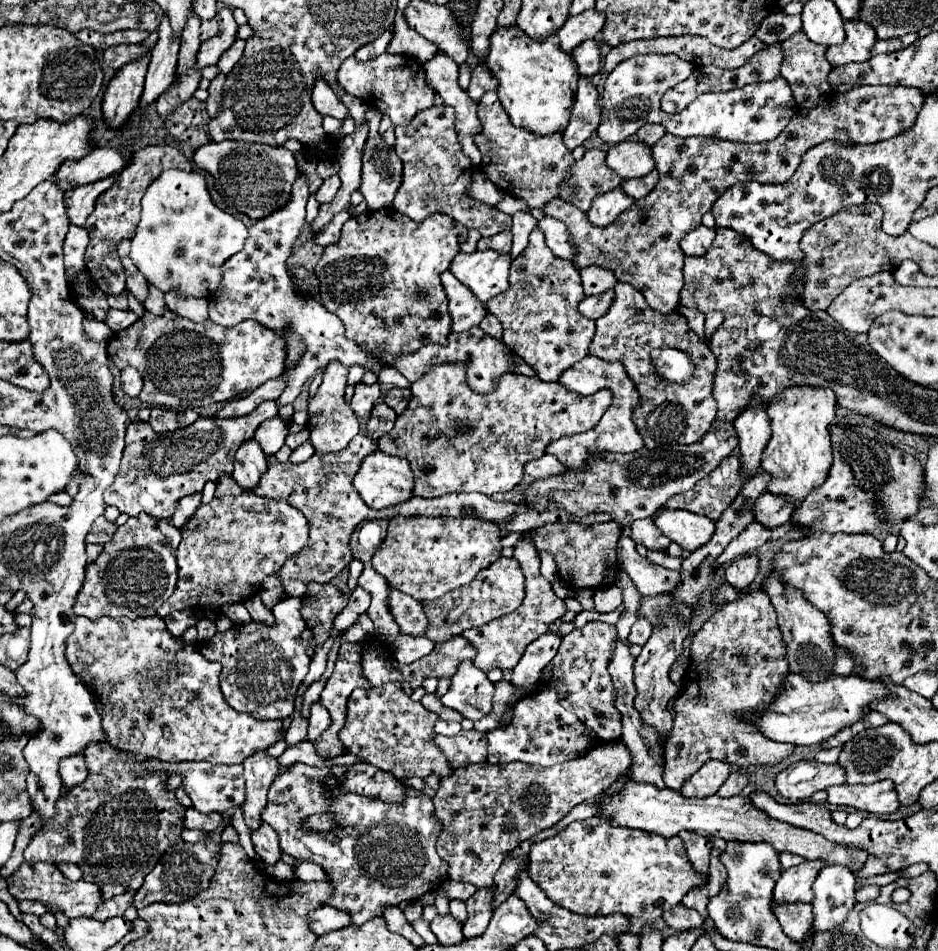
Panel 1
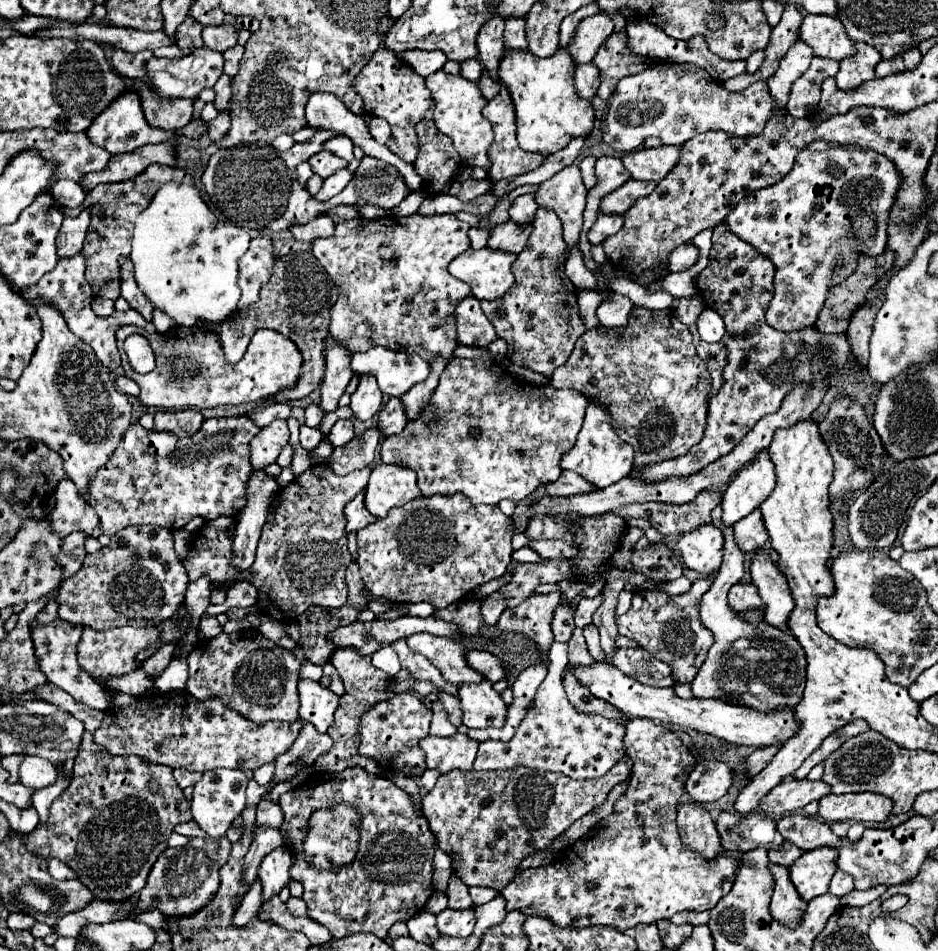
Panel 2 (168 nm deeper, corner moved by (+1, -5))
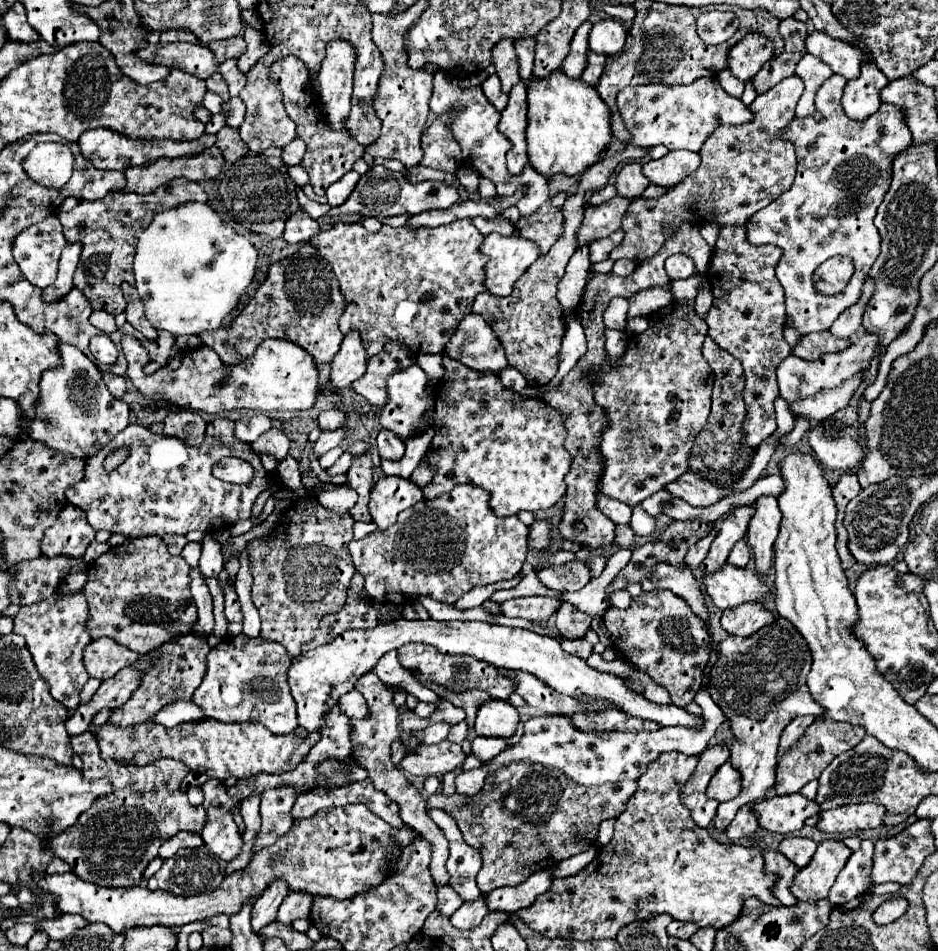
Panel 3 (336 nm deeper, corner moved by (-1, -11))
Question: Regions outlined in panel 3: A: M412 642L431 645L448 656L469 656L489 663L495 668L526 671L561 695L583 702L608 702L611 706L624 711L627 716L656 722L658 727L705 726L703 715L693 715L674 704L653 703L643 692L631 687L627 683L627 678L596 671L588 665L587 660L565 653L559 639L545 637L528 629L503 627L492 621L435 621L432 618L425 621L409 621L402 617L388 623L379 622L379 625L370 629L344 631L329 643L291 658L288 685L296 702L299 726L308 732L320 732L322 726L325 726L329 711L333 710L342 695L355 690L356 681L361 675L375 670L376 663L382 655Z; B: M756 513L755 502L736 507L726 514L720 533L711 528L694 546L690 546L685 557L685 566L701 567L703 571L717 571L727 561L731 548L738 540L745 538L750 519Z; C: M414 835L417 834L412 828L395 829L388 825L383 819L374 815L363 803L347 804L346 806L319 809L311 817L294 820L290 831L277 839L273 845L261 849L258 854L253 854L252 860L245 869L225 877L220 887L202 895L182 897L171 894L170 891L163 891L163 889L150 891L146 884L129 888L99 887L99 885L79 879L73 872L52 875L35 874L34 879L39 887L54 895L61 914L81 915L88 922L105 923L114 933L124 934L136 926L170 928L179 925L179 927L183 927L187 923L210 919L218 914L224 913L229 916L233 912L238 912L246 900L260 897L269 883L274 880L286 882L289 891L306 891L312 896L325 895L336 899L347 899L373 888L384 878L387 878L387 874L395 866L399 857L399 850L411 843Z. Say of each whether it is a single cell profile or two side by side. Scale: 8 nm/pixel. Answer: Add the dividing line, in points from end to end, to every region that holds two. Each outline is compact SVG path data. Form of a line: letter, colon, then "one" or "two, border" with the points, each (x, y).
A: one
B: two, border (717, 535), (711, 542), (707, 555), (701, 561), (700, 566)
C: one

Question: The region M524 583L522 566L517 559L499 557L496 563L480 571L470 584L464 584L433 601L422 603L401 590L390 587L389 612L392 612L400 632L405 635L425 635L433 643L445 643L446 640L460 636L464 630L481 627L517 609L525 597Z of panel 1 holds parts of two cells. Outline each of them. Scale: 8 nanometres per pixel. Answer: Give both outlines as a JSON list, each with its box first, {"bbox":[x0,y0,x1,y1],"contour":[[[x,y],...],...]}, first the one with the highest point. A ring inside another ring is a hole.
[{"bbox":[422,557,525,643],"contour":[[[499,557],[496,563],[484,568],[471,581],[461,588],[449,591],[441,598],[424,601],[422,607],[428,618],[425,638],[433,643],[445,643],[446,640],[460,636],[464,630],[478,628],[491,620],[506,616],[520,606],[525,597],[525,578],[522,566],[516,558]]]},{"bbox":[388,587,428,637],"contour":[[[390,587],[388,595],[389,612],[399,625],[400,632],[405,635],[421,637],[428,626],[428,618],[422,607],[422,602]]]}]

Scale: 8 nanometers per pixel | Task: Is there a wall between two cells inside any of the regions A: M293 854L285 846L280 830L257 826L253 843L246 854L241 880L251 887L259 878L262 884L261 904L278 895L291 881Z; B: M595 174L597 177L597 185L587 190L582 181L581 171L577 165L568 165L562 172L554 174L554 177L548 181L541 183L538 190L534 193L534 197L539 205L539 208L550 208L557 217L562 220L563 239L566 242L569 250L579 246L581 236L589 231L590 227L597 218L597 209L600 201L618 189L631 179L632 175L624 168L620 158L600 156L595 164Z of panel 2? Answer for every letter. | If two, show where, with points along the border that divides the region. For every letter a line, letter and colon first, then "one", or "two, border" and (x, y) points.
A: two, border (284, 846), (277, 846), (261, 861), (258, 867), (258, 877)
B: two, border (587, 190), (582, 211), (582, 231), (584, 233)

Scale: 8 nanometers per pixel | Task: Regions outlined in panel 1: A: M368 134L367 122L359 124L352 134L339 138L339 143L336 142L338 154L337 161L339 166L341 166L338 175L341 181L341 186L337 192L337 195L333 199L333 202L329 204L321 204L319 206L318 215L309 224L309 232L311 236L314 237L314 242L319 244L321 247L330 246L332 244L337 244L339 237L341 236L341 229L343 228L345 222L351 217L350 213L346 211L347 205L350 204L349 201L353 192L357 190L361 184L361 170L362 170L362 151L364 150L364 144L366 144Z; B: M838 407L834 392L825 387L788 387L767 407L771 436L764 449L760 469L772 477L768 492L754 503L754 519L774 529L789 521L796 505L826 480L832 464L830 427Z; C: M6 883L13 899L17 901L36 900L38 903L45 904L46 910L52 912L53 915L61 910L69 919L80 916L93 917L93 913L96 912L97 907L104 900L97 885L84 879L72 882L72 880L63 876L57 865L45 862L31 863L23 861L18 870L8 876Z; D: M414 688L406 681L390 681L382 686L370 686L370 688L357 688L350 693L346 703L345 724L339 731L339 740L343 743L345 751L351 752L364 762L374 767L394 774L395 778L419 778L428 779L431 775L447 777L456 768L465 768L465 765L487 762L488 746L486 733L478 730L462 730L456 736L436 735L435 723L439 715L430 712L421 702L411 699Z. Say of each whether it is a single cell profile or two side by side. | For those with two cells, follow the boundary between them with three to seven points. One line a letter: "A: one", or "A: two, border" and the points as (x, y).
A: two, border (345, 211), (339, 211), (313, 236)
B: two, border (768, 491), (788, 495), (796, 504)
C: one
D: two, border (436, 735), (433, 738), (433, 742), (448, 763), (454, 768)

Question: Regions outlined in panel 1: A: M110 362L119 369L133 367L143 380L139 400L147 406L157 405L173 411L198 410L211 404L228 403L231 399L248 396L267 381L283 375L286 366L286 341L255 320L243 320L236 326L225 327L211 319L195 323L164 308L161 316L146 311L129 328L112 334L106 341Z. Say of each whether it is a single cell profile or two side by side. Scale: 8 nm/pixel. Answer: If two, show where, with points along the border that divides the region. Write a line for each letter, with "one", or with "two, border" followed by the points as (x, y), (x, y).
A: one

